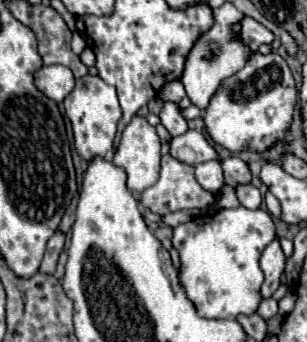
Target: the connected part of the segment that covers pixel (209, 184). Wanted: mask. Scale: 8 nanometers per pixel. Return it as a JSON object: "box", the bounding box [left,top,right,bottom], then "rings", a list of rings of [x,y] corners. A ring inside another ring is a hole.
{"box":[196,160,224,194],"rings":[[[208,160],[202,164],[196,164],[196,180],[200,182],[200,186],[204,186],[204,190],[218,194],[220,188],[224,186],[224,174],[220,168],[218,160]]]}

